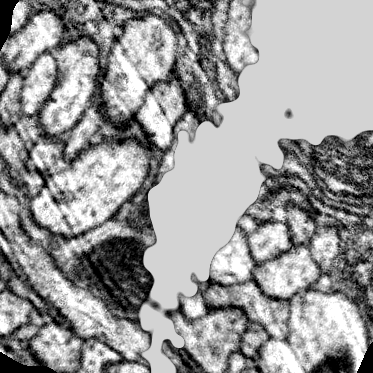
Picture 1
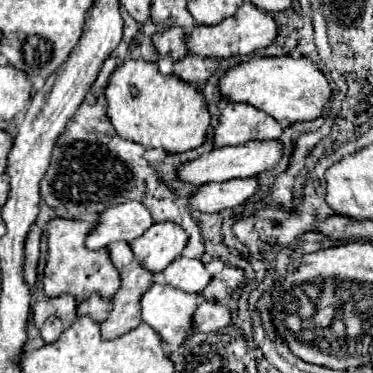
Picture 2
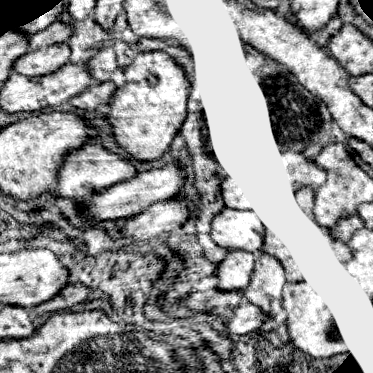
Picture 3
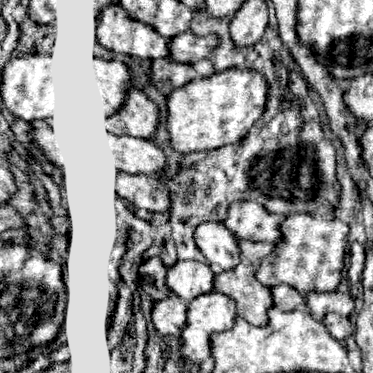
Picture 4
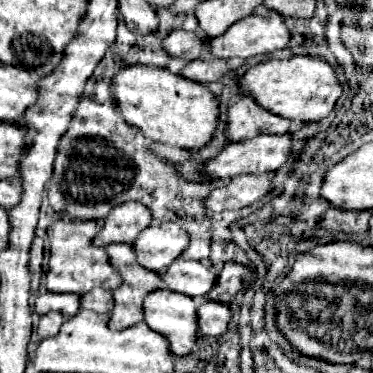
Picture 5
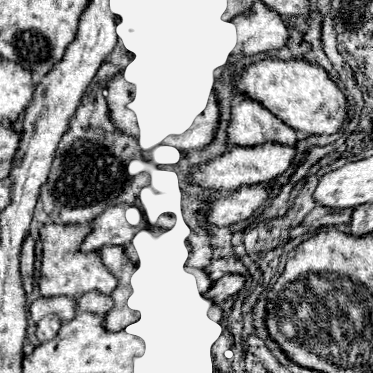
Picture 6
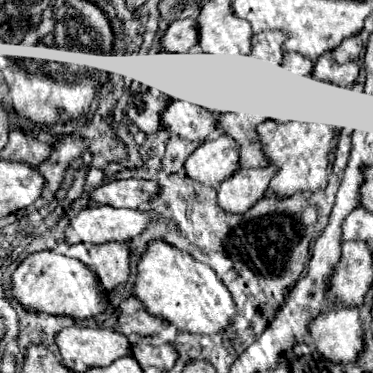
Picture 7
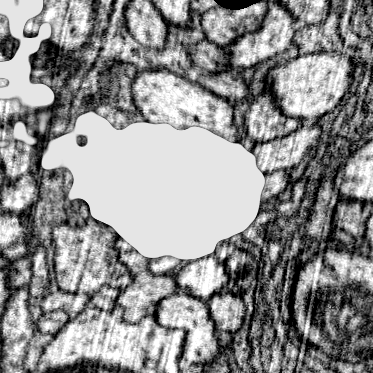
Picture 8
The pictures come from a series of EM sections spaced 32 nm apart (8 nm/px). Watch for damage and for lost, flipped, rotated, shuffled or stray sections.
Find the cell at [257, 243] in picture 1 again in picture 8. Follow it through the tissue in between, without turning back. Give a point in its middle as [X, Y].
[205, 277]

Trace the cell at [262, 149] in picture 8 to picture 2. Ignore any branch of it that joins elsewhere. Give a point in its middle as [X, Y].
[223, 164]

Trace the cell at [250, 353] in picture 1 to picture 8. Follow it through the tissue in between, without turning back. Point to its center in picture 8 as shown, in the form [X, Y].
[105, 300]

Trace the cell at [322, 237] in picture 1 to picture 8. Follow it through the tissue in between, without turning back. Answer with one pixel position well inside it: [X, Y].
[228, 314]

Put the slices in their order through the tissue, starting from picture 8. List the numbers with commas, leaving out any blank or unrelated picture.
8, 4, 7, 5, 6, 2, 3, 1

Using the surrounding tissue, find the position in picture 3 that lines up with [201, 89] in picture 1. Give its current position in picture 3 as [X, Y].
[78, 219]

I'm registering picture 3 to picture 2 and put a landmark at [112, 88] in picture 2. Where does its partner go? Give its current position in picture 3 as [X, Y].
[169, 68]

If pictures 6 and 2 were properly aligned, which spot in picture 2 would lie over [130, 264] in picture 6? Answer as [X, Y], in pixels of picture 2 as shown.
[140, 261]

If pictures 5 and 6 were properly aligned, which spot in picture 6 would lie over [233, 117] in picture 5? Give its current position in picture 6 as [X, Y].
[240, 116]

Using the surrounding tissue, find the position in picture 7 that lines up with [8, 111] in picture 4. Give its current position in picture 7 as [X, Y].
[23, 255]

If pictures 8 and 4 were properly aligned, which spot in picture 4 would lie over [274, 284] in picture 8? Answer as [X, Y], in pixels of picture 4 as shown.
[114, 286]

